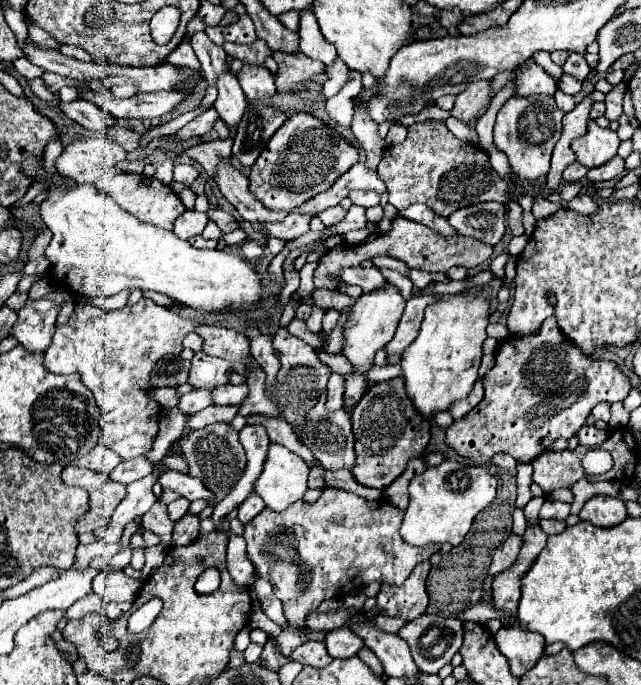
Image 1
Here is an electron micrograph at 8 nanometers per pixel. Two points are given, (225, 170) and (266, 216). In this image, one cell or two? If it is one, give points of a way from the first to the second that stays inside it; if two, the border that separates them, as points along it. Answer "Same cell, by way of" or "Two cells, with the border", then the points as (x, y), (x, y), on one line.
Same cell, by way of (241, 194)

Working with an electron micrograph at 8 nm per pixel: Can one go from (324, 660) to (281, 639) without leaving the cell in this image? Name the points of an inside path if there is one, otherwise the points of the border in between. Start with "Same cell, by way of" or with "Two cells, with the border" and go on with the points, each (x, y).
Two cells, with the border (290, 657), (291, 653), (294, 652), (294, 650), (296, 650), (298, 646), (301, 646), (306, 642), (325, 642)

